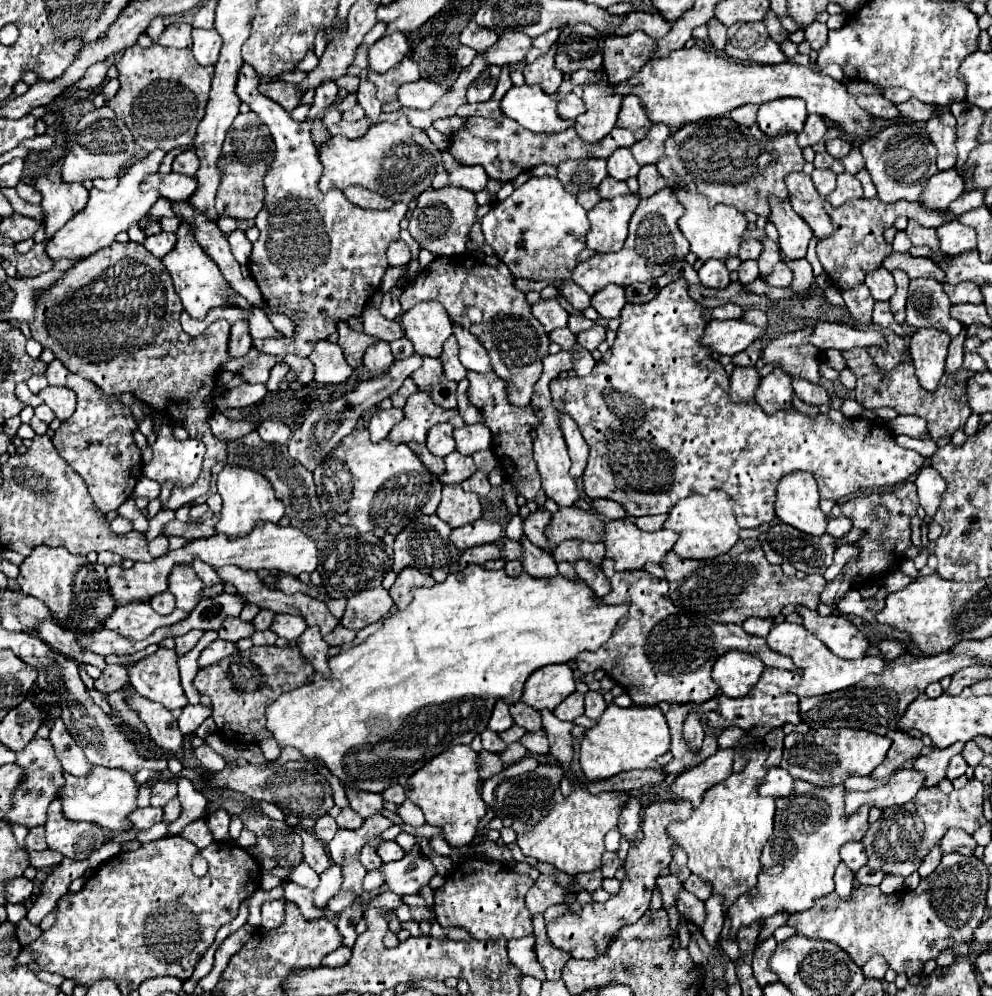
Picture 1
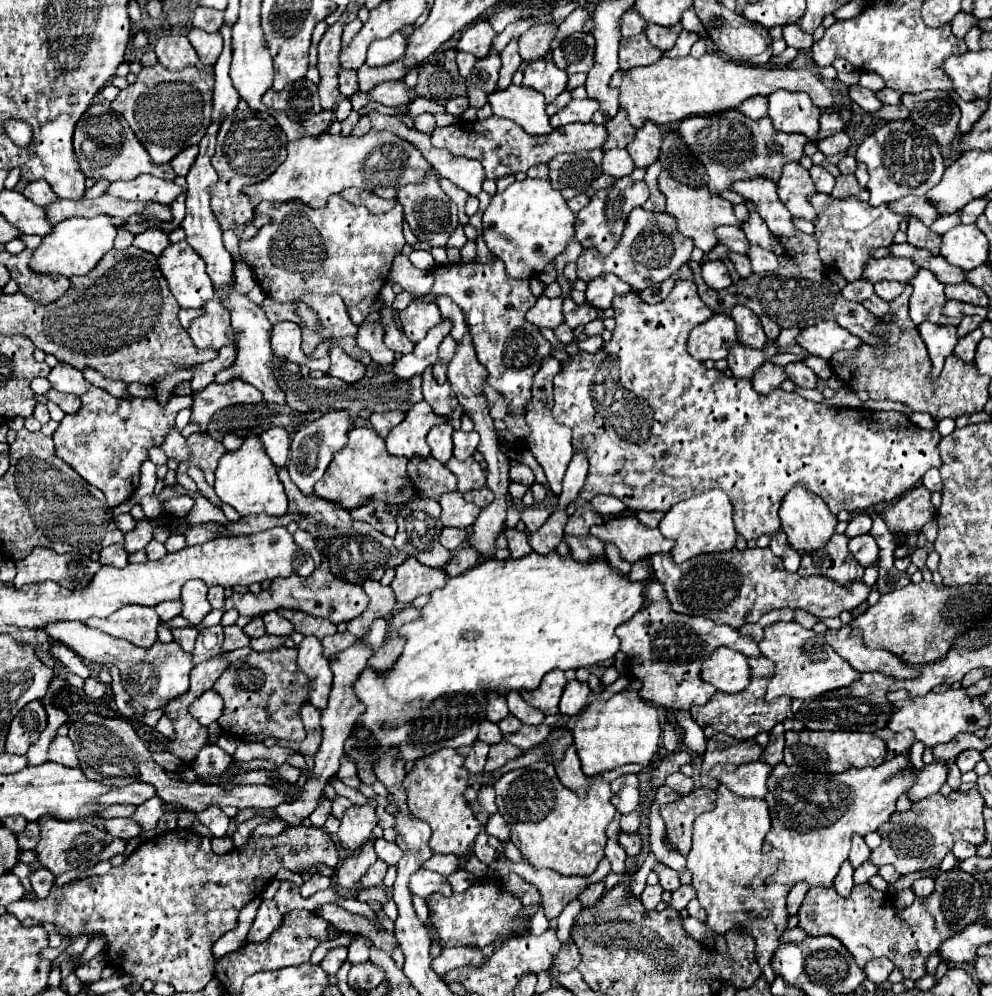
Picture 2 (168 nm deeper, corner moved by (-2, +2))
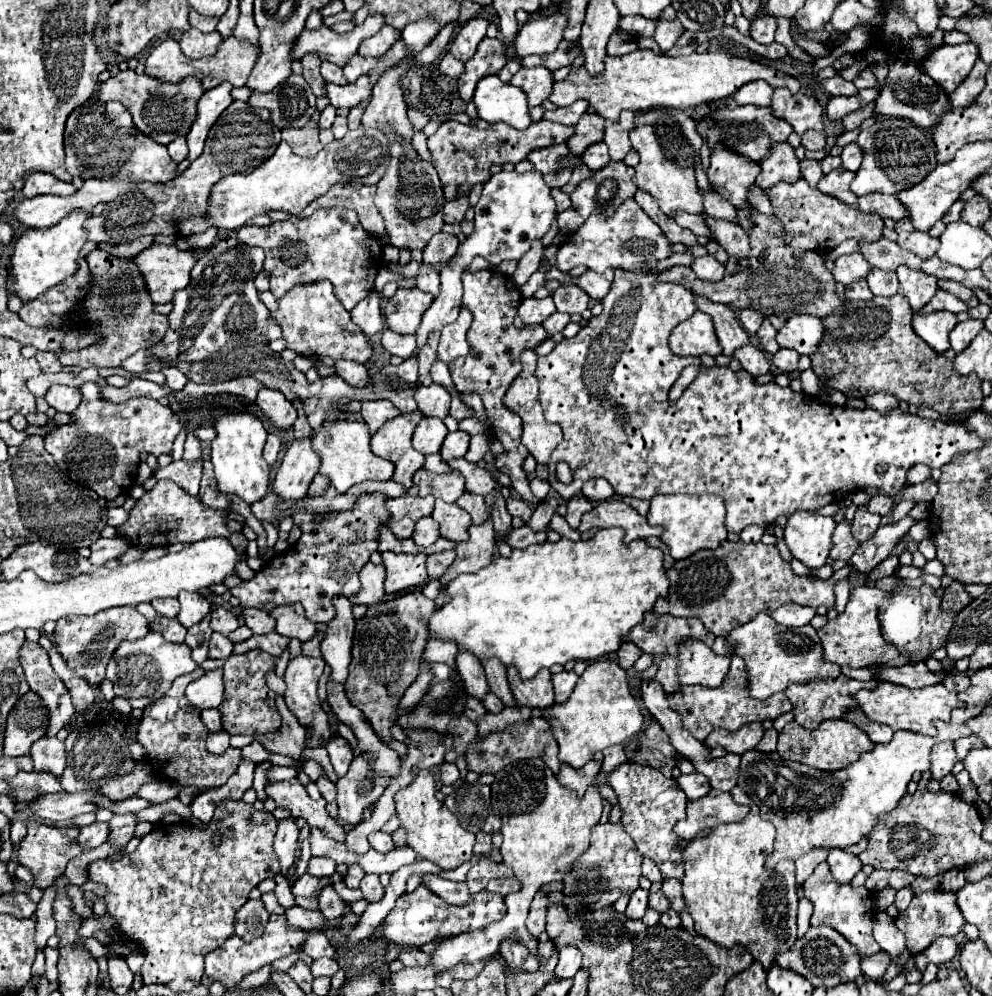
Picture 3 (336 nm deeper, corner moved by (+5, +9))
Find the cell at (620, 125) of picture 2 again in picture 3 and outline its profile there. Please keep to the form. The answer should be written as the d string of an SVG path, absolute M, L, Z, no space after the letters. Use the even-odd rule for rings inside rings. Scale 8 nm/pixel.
M584 113L580 123L576 125L574 135L568 139L570 151L574 155L582 155L590 145L594 145L596 141L602 141L604 123L606 123L606 119L602 115L598 115L598 113L594 113L594 115Z

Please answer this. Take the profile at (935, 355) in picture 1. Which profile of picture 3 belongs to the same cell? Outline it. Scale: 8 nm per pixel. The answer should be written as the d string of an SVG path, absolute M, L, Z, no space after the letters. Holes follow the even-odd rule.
M936 311L936 313L928 313L928 315L914 315L914 319L912 319L914 331L936 353L944 353L946 349L950 349L948 335L954 329L954 325L956 325L956 315L948 313L948 311Z

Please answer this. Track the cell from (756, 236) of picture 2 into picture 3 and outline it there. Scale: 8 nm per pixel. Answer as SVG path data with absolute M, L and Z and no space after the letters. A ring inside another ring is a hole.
M704 193L704 213L714 219L724 219L724 221L734 221L736 223L736 207L722 199L718 193Z

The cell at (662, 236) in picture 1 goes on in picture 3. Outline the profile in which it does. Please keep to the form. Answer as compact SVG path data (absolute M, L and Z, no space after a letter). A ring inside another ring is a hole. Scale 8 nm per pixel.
M634 199L624 201L612 217L592 213L576 235L568 235L564 245L558 249L556 267L568 273L576 265L584 265L596 273L604 273L608 267L624 269L632 273L650 273L662 259L672 255L672 243L664 231L636 205Z

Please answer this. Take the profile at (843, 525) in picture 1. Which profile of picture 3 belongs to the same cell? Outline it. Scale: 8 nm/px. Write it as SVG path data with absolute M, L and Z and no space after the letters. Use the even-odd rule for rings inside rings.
M876 495L868 501L868 511L876 513L876 515L888 515L892 511L892 505L894 505L894 499L892 497L886 497L886 495Z

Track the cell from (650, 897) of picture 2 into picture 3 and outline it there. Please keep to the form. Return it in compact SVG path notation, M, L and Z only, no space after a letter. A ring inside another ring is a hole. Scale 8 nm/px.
M638 887L630 897L630 903L626 907L626 915L630 915L630 919L642 919L646 907L648 907L648 891Z

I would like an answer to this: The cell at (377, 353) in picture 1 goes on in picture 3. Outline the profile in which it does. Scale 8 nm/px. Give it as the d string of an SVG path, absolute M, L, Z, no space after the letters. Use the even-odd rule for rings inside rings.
M372 291L366 299L362 299L352 311L352 321L360 327L360 331L368 337L368 339L376 339L382 329L384 329L384 317L382 317L382 309L380 309L380 299L378 293Z

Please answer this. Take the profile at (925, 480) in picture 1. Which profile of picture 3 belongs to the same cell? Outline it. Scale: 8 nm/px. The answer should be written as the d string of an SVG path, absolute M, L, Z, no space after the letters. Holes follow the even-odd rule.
M914 465L908 471L908 483L922 483L932 477L932 469L928 465Z

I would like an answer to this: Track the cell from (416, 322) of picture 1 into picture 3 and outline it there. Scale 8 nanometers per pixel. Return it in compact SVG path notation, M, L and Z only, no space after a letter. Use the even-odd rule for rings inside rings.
M398 289L394 297L386 299L384 317L386 325L396 333L416 333L424 311L434 301L432 295L420 289Z

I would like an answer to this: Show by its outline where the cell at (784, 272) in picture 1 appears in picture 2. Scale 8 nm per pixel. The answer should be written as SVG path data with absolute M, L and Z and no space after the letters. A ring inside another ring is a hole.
M751 244L747 256L751 260L753 272L771 272L777 268L777 256L771 250L763 250L761 246Z

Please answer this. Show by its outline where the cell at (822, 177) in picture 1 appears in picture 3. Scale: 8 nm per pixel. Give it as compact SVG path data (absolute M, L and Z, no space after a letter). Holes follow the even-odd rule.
M802 159L800 161L800 167L802 167L802 177L808 181L810 187L816 187L818 181L822 179L822 169L820 169L820 163L814 161L814 159Z

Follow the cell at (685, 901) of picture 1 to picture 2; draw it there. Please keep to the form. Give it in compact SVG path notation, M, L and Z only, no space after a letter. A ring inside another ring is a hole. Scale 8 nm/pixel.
M655 864L653 866L653 872L657 872L657 876L659 876L659 884L663 886L663 890L675 890L677 886L679 886L679 874L675 872L675 870L671 870L671 868L667 868L667 866L663 866L663 864Z

